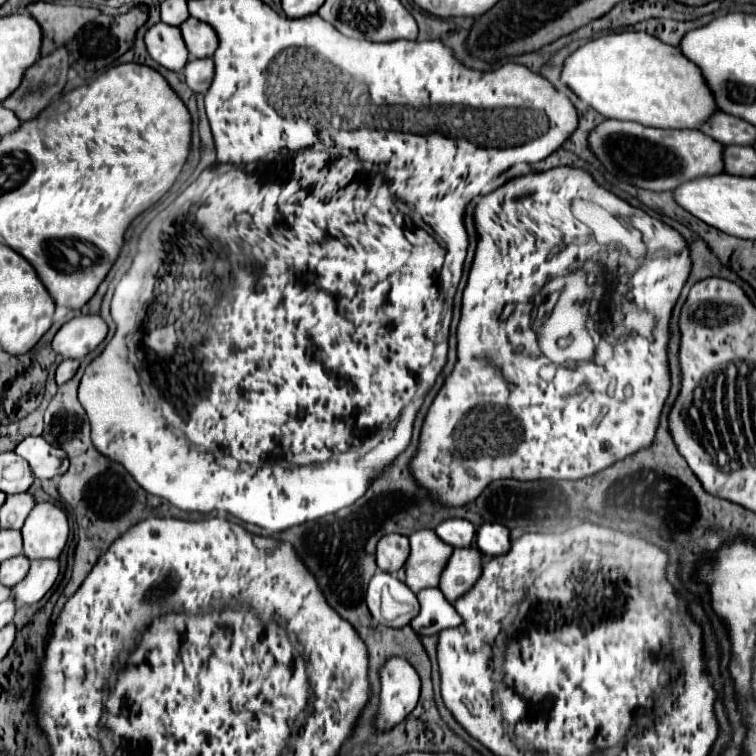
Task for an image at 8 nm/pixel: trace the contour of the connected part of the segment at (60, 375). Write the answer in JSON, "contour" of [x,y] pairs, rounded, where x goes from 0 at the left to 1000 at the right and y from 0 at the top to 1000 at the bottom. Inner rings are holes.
{"contour":[[[86,475],[86,478],[81,478],[81,483],[75,485],[75,496],[73,496],[73,501],[75,501],[75,509],[83,509],[86,504],[91,504],[97,496],[99,496],[99,491],[104,488],[104,475]]]}

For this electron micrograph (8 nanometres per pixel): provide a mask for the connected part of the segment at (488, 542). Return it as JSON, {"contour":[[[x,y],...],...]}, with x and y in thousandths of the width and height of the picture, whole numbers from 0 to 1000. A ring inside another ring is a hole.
{"contour":[[[642,692],[636,694],[636,700],[631,702],[631,724],[639,734],[668,734],[668,729],[673,729],[676,724],[676,713],[673,713],[673,700],[660,694],[660,692]]]}

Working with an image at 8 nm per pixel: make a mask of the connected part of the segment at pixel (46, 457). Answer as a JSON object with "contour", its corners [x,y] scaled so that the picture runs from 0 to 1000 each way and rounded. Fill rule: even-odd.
{"contour":[[[57,578],[30,581],[30,586],[20,594],[20,599],[38,612],[49,634],[81,631],[91,620],[91,604],[86,604],[86,597],[65,589]]]}

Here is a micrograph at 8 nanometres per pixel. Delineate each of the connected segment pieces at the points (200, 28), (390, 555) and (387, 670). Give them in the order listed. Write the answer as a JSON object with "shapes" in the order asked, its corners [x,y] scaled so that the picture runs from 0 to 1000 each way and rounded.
{"shapes":[[[[250,22],[239,36],[245,60],[250,65],[250,75],[253,78],[269,78],[269,75],[282,75],[284,65],[287,65],[287,44],[282,41],[282,36],[276,36],[274,30]]],[[[509,708],[499,718],[499,747],[509,758],[525,758],[541,737],[541,713],[533,708]]],[[[517,869],[504,885],[504,935],[499,948],[501,964],[515,964],[541,946],[554,927],[557,901],[552,888],[528,869]]]]}

